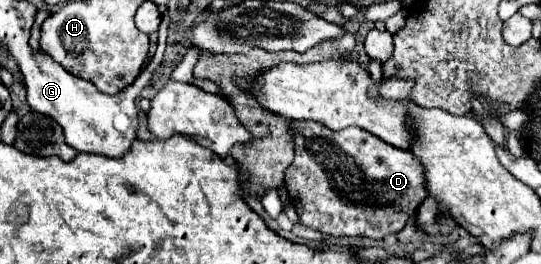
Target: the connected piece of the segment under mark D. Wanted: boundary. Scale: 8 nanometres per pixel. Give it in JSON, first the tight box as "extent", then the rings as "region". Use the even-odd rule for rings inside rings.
{"extent":[286,121,426,239],"region":[[[290,121],[288,129],[292,129],[294,135],[294,161],[286,169],[286,191],[306,227],[318,229],[330,237],[360,235],[382,239],[388,233],[404,229],[408,219],[416,213],[420,201],[426,197],[426,175],[410,151],[392,147],[358,127],[332,131],[316,121]]]}

